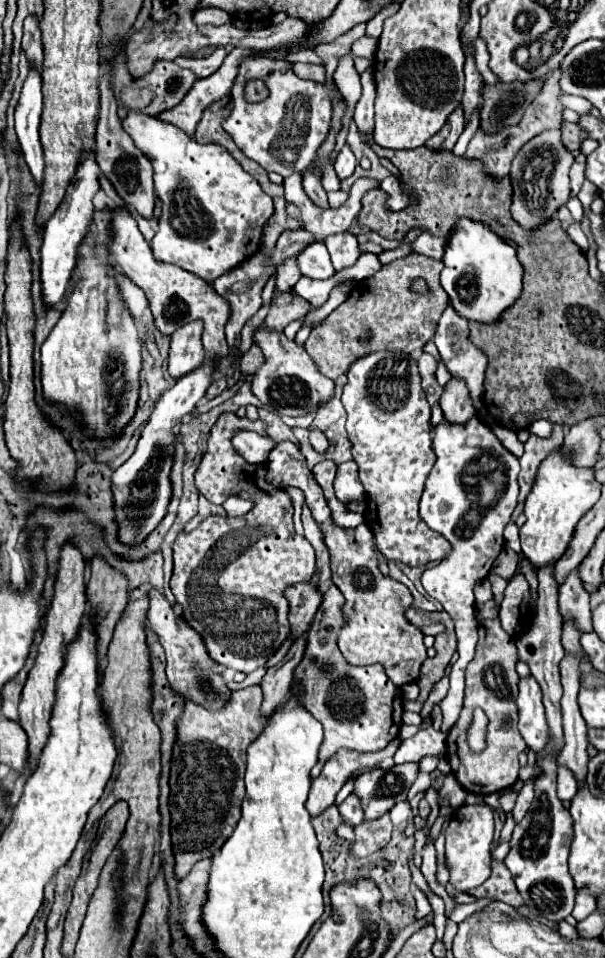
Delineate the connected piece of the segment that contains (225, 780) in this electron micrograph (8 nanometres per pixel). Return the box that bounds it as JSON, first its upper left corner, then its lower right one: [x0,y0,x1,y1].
[169,686,267,878]

